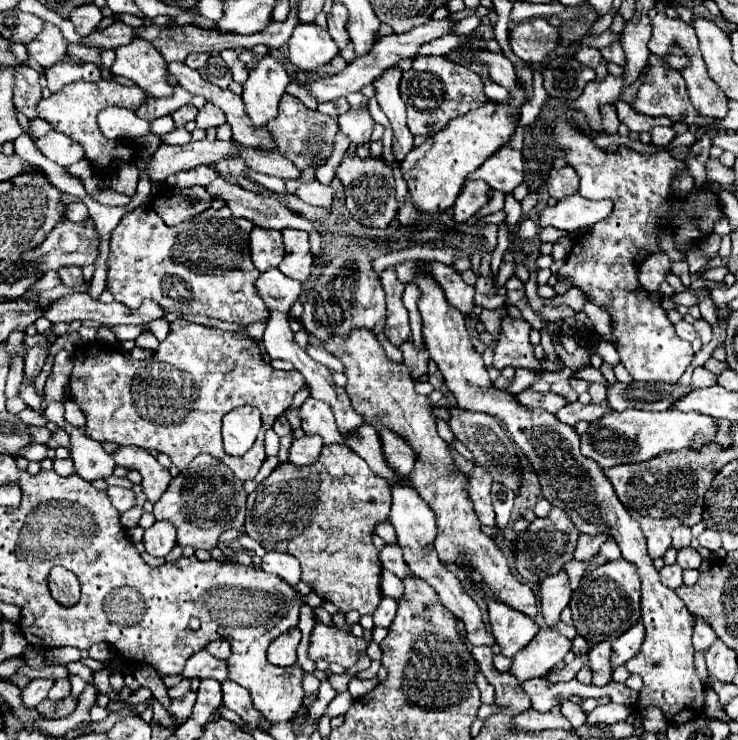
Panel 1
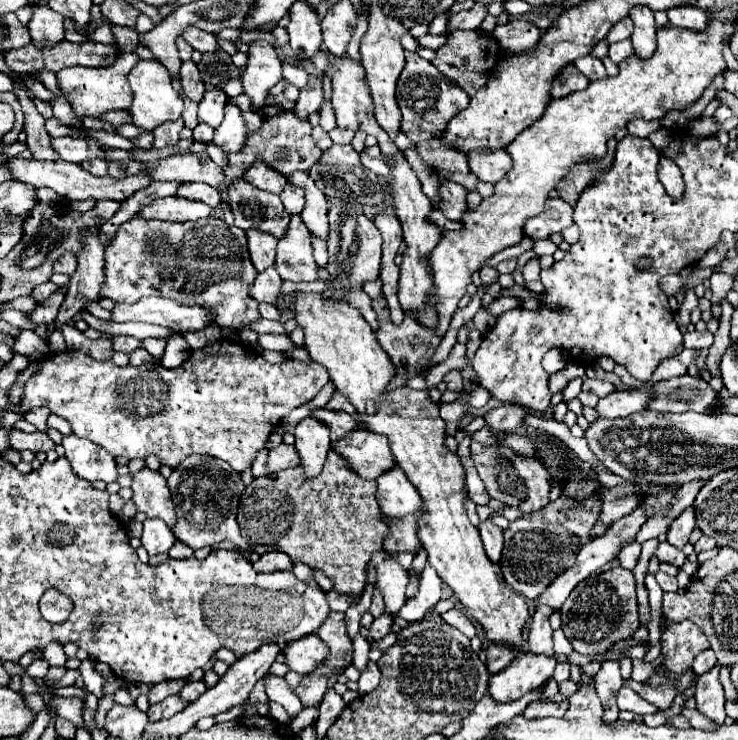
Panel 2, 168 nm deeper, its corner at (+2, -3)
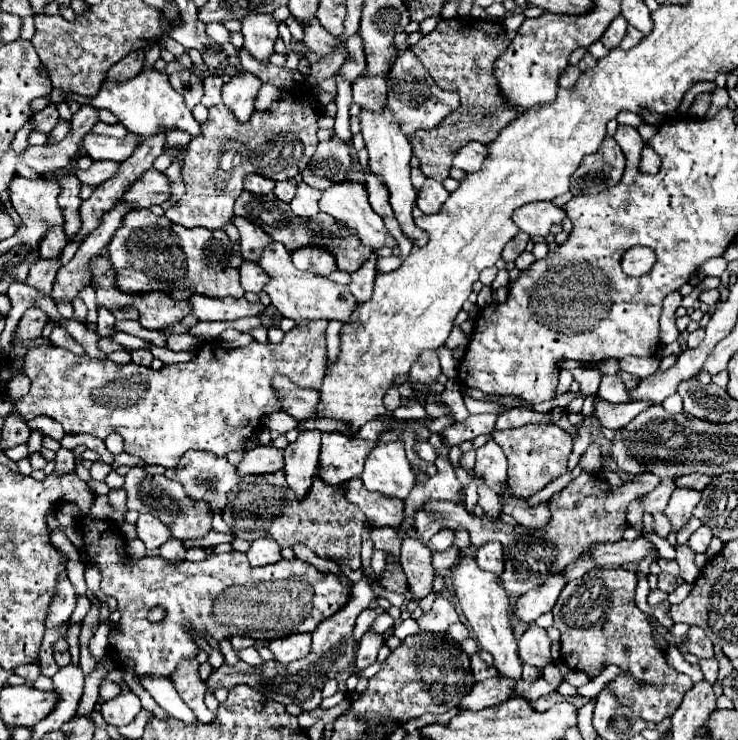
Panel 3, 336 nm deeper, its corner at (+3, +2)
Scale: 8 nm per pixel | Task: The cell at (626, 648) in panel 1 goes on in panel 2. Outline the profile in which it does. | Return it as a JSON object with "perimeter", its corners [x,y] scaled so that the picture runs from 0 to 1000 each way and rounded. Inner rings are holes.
{"perimeter":[[[818,895],[813,908],[805,914],[808,935],[818,954],[818,973],[821,978],[829,978],[837,973],[837,954],[835,954],[835,938],[843,930],[846,919],[840,914],[840,897],[837,895]]]}

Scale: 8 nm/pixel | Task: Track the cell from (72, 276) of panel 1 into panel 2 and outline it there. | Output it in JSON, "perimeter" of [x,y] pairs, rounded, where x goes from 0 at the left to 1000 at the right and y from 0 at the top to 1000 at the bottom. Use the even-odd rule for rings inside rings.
{"perimeter":[[[89,341],[76,357],[73,357],[73,368],[87,368],[92,373],[98,373],[103,365],[103,346],[98,346],[98,341]]]}

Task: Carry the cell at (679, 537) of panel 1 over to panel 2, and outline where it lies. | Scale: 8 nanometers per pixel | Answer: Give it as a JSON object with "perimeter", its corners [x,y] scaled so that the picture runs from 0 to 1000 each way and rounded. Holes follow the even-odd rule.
{"perimeter":[[[932,684],[908,711],[902,719],[902,730],[905,735],[924,741],[927,735],[932,735],[932,724],[940,716],[940,684]]]}

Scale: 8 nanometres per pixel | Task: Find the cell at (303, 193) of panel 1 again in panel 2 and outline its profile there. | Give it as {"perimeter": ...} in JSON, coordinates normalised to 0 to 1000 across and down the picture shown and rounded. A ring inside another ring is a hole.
{"perimeter":[[[390,249],[385,251],[385,259],[379,262],[379,268],[385,270],[385,284],[390,289],[401,289],[401,286],[409,286],[412,281],[412,259],[407,259],[407,254],[401,254],[398,249]]]}

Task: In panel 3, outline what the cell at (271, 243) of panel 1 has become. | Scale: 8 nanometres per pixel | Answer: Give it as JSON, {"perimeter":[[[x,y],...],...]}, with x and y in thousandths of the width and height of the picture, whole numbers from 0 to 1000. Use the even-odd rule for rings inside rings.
{"perimeter":[[[316,293],[316,301],[321,304],[321,309],[327,315],[327,342],[329,342],[329,350],[348,355],[354,342],[359,339],[359,334],[367,331],[367,326],[370,326],[367,318],[362,318],[356,309],[346,307],[335,296]]]}

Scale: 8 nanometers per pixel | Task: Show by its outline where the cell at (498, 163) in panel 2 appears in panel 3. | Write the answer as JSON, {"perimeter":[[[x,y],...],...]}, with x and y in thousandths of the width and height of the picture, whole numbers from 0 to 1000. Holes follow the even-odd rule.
{"perimeter":[[[641,191],[625,199],[625,204],[614,215],[614,226],[627,228],[630,234],[644,234],[654,226],[657,215],[660,215],[660,196]]]}

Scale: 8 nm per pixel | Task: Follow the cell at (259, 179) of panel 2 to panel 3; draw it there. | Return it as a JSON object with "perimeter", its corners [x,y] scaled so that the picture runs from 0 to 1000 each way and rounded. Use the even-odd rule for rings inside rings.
{"perimeter":[[[335,236],[332,239],[332,255],[340,261],[367,261],[373,255],[373,245],[356,242],[354,236]]]}

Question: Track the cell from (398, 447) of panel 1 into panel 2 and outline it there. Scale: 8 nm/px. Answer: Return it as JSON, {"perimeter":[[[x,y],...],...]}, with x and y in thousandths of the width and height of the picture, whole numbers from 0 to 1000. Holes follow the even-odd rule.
{"perimeter":[[[482,581],[477,589],[466,589],[466,595],[455,595],[447,605],[472,622],[472,630],[480,632],[482,641],[496,649],[509,649],[518,638],[528,635],[537,622],[528,611],[526,595],[518,586]]]}

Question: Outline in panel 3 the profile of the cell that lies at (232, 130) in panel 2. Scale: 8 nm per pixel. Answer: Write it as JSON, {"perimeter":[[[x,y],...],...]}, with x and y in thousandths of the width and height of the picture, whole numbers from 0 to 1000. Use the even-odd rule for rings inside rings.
{"perimeter":[[[324,101],[316,104],[308,115],[302,115],[302,139],[316,150],[316,155],[324,161],[324,166],[335,166],[340,153],[346,150],[343,134],[354,118],[354,109],[340,101]]]}

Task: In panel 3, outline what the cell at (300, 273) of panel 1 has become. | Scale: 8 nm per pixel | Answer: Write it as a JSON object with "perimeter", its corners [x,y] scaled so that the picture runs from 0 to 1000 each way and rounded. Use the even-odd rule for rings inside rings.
{"perimeter":[[[408,247],[400,261],[400,269],[392,274],[392,280],[402,293],[424,293],[432,288],[432,277],[430,277],[432,266],[435,266],[432,255],[421,255],[413,247]]]}

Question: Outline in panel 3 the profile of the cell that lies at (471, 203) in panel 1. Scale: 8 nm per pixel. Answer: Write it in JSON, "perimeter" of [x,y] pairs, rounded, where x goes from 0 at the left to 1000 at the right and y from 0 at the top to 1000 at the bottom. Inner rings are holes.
{"perimeter":[[[579,242],[576,250],[568,255],[568,269],[565,269],[565,280],[573,288],[595,288],[600,274],[606,272],[611,261],[600,253],[600,247],[592,247],[589,242]]]}

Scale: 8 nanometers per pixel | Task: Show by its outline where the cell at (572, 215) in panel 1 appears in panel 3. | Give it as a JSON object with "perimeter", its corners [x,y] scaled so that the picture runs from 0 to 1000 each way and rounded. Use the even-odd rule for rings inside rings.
{"perimeter":[[[747,272],[714,274],[695,288],[695,299],[701,301],[701,307],[720,320],[728,320],[728,318],[741,320],[744,309],[749,304],[760,304],[766,293],[768,293],[766,282],[755,280]]]}

